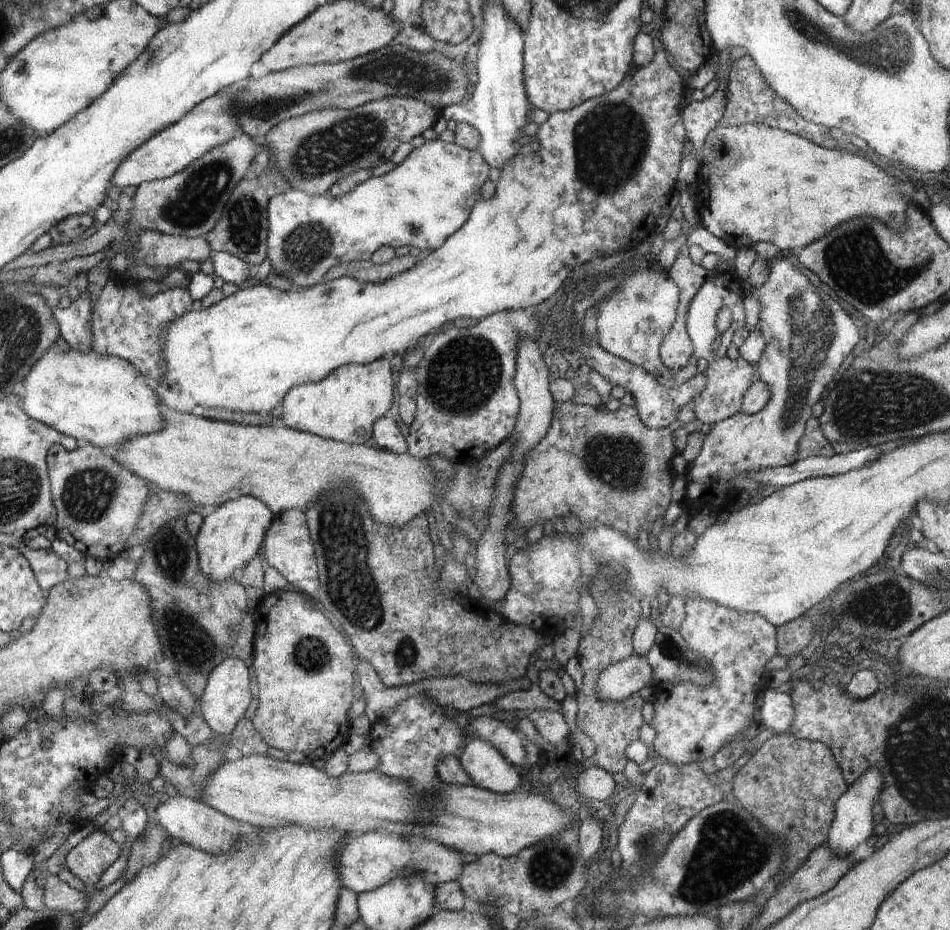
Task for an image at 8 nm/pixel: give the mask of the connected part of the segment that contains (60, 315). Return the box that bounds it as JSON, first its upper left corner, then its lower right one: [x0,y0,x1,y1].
[53,292,92,351]

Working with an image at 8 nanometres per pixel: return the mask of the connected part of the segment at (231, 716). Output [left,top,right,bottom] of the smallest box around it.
[198,656,255,735]

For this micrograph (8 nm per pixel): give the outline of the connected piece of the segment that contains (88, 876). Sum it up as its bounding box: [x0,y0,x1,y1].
[66,830,120,886]

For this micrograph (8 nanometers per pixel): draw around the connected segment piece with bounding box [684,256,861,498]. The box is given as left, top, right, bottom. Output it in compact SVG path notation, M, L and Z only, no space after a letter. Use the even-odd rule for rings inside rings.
M774 257L770 265L770 277L762 286L754 287L753 291L760 304L757 323L766 348L758 360L760 380L770 386L770 402L756 414L736 413L730 418L711 426L710 433L705 436L702 450L698 458L691 462L684 472L688 482L704 484L710 480L720 480L719 484L728 486L730 495L740 497L747 493L749 498L758 494L762 484L754 482L750 474L762 468L783 467L798 461L797 444L805 431L805 424L811 417L812 406L822 400L824 390L832 382L840 370L844 360L852 354L860 340L859 328L842 306L828 294L817 288L810 280L797 270L786 257Z

